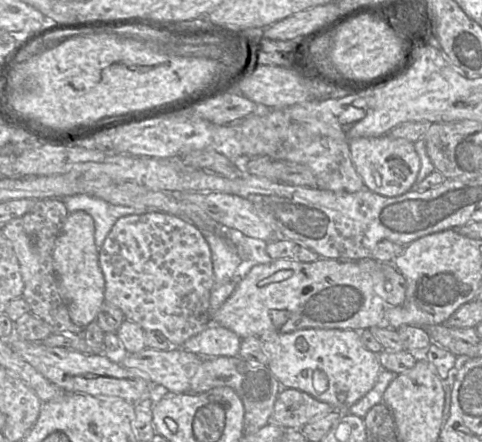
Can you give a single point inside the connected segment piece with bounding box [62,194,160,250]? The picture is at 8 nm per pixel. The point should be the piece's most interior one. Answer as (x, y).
(105, 215)

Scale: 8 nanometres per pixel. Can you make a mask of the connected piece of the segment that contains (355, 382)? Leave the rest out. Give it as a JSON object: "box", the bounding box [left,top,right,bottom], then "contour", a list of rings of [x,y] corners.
{"box":[259,328,382,412],"contour":[[[307,328],[259,338],[267,354],[267,367],[282,388],[294,388],[346,412],[375,385],[382,370],[378,354],[368,350],[355,330]]]}

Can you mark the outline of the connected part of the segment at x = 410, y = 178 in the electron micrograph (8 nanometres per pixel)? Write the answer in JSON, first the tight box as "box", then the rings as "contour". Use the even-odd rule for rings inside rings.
{"box":[348,134,420,197],"contour":[[[385,134],[379,137],[354,138],[348,144],[352,163],[365,188],[386,197],[399,196],[413,189],[420,169],[420,158],[414,143]]]}

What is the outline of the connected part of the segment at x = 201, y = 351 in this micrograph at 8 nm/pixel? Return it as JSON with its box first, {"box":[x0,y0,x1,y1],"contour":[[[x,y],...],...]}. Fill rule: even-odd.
{"box":[180,324,241,357],"contour":[[[210,324],[180,348],[201,357],[234,357],[239,355],[241,340],[233,331]]]}

